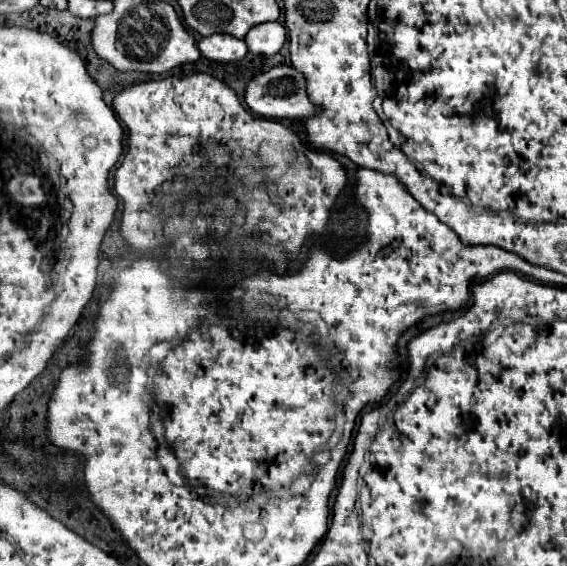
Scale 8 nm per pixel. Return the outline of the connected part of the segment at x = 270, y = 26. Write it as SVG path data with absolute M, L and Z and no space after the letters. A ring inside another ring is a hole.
M269 21L255 25L247 35L245 43L253 55L265 55L271 57L281 51L281 47L287 41L287 31L279 21Z

